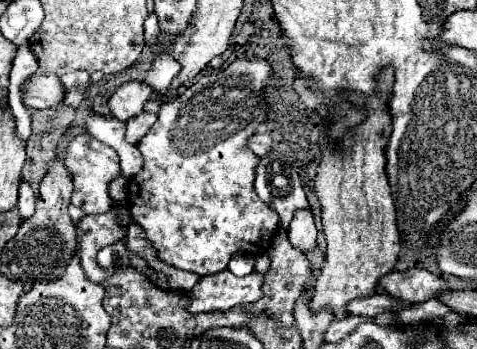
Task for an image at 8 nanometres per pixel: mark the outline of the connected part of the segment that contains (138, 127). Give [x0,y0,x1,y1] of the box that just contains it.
[125,112,157,142]

